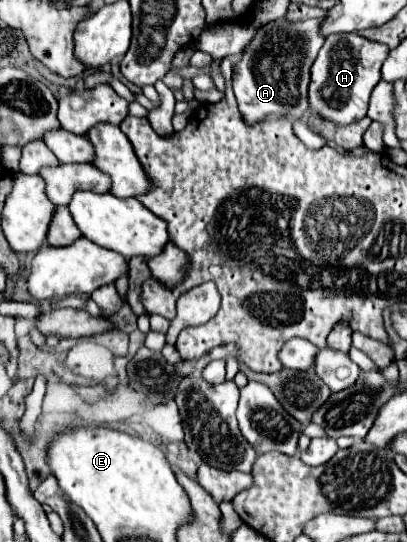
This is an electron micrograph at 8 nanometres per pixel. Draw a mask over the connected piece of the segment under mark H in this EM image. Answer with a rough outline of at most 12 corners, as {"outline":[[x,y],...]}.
{"outline":[[358,33],[324,41],[310,109],[338,125],[366,117],[390,49]]}

